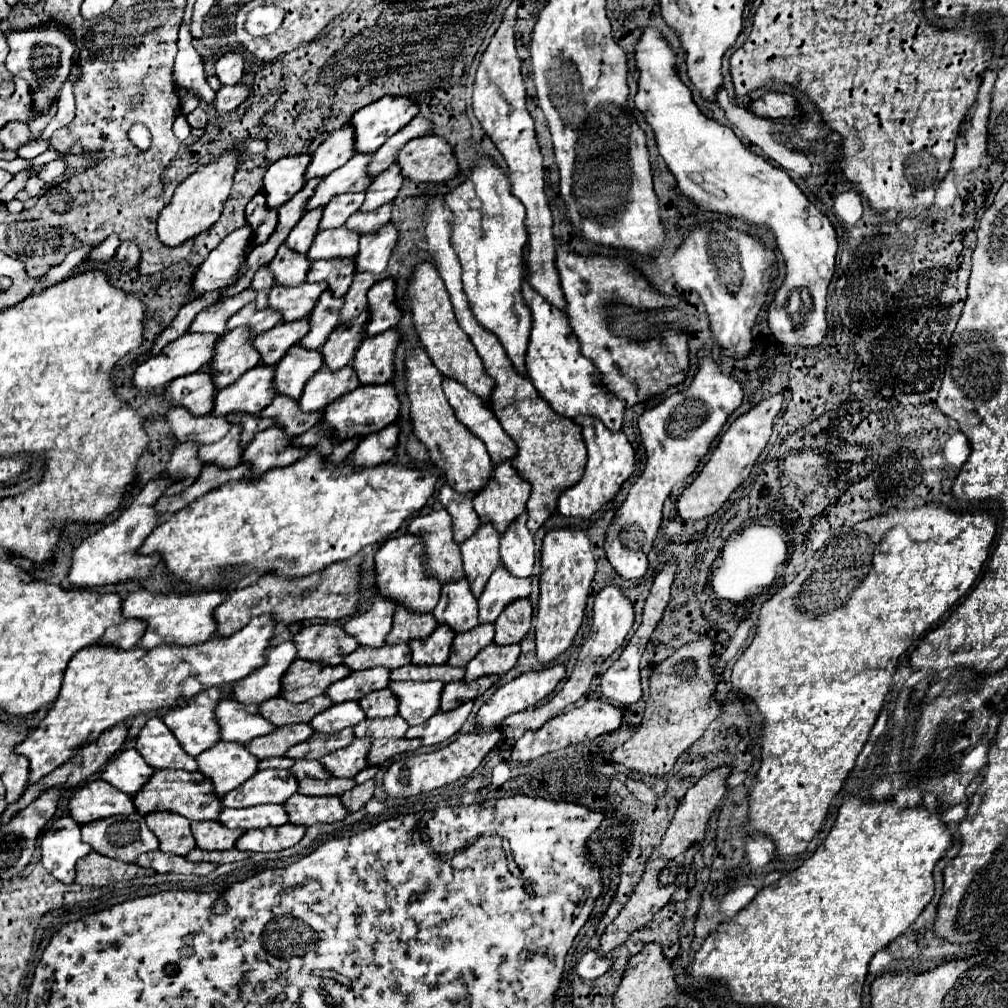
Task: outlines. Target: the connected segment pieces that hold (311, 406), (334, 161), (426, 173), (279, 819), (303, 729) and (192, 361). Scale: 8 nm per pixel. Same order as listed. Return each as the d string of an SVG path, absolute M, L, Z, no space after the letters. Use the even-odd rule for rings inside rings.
M347 363L339 371L323 369L315 377L311 377L311 381L307 383L307 387L299 399L299 405L303 411L317 411L317 409L327 407L341 395L357 389L359 385L361 385L361 381L351 363Z
M347 121L341 129L333 131L313 153L311 165L307 169L307 179L325 177L331 171L343 167L355 155L355 129Z
M425 135L409 141L399 153L397 163L407 179L423 183L451 181L459 173L453 147L439 135Z
M255 805L245 809L223 807L217 821L229 829L263 829L269 825L285 825L287 813L283 805Z
M299 723L299 725L287 725L281 729L273 729L271 733L251 739L247 743L247 749L251 751L251 755L255 755L257 759L269 759L269 757L281 757L285 755L285 751L303 741L309 739L313 735L311 725L307 723Z
M187 331L187 335L181 335L179 339L167 343L159 355L153 355L151 359L147 359L145 363L141 363L135 369L135 377L133 377L133 385L137 389L155 389L155 387L165 387L167 383L171 383L177 377L195 373L199 369L203 369L207 363L211 363L213 355L215 355L215 343L219 341L219 335L213 333L191 333Z

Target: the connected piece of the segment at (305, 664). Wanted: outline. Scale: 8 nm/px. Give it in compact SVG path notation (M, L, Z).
M295 659L291 667L285 671L281 681L281 697L291 703L303 703L311 697L323 695L329 685L333 685L339 679L345 679L351 671L343 665L327 667L315 661L303 661Z

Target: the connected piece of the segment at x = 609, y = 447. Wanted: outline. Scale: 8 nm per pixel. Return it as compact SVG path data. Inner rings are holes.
M575 417L573 421L577 425L581 425L581 429L583 429L581 435L585 439L589 461L587 461L585 475L581 477L581 481L561 493L557 509L563 517L589 519L605 503L609 503L619 493L621 485L631 477L631 473L635 469L635 451L623 431L619 431L619 433L607 431L607 427L603 427L603 423L599 423L599 419L595 419L595 417Z

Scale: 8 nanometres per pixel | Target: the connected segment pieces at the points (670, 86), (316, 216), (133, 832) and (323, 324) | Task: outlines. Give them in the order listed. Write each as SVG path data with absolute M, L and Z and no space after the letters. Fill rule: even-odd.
M645 29L641 41L635 47L635 65L641 73L639 91L635 95L635 107L645 115L647 123L655 131L657 149L665 159L669 171L675 175L677 185L685 197L695 205L709 211L727 213L739 221L753 225L767 225L777 239L777 247L785 259L787 275L783 287L777 289L773 303L769 305L769 329L773 337L783 345L797 347L817 347L827 335L825 307L827 307L827 287L835 271L835 253L837 253L837 235L831 221L801 193L801 189L791 181L791 177L773 167L767 159L749 151L733 133L731 127L711 121L705 117L699 107L693 103L691 91L683 85L675 71L675 51L659 35L657 29Z
M317 207L317 209L311 209L303 215L303 219L293 227L293 231L289 233L287 237L287 245L293 249L293 251L299 251L299 253L307 253L317 231L319 231L319 221L321 221L321 215L323 215L323 207Z
M139 813L113 815L113 817L107 817L107 819L97 819L97 821L83 825L81 831L83 831L83 841L87 845L91 845L91 849L95 849L97 853L101 853L105 857L119 859L123 863L135 863L135 859L141 853L155 851L159 847L159 841L155 839L155 835L145 825L145 817L139 815Z
M327 289L323 291L319 303L315 305L315 311L309 315L311 331L299 341L307 349L321 349L327 341L327 337L339 327L339 309L343 307L343 299L333 297L333 293Z

